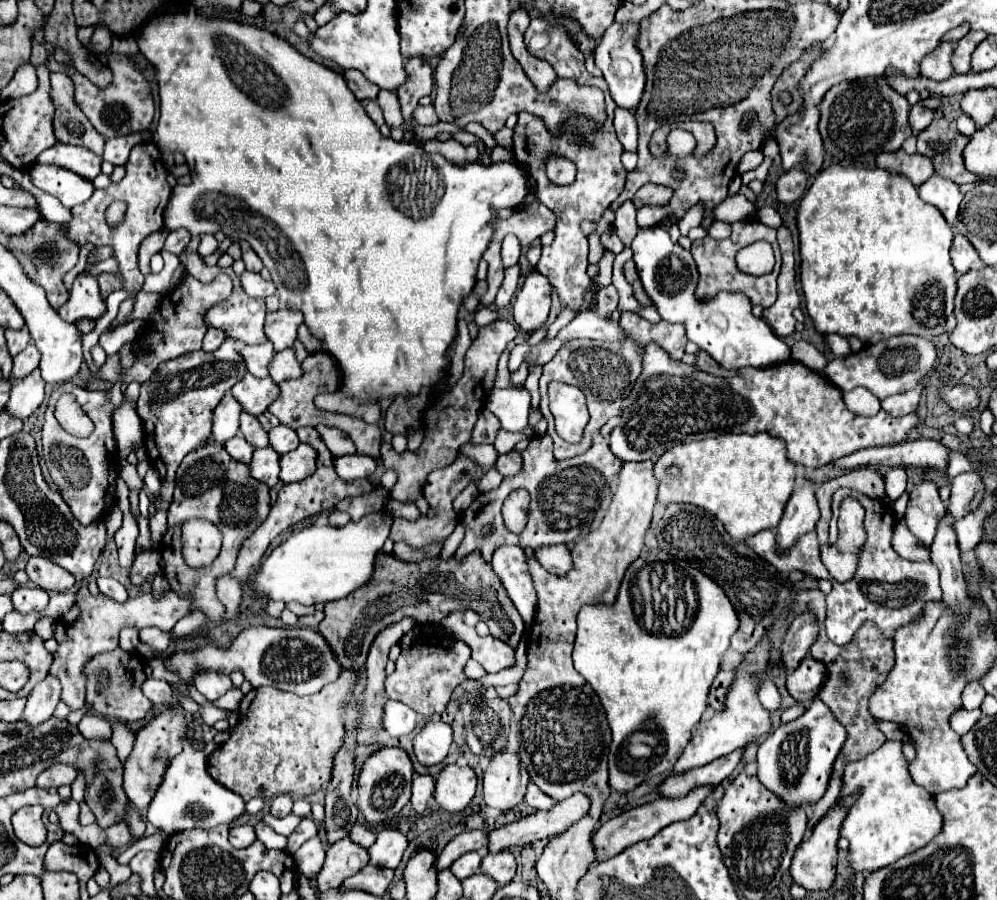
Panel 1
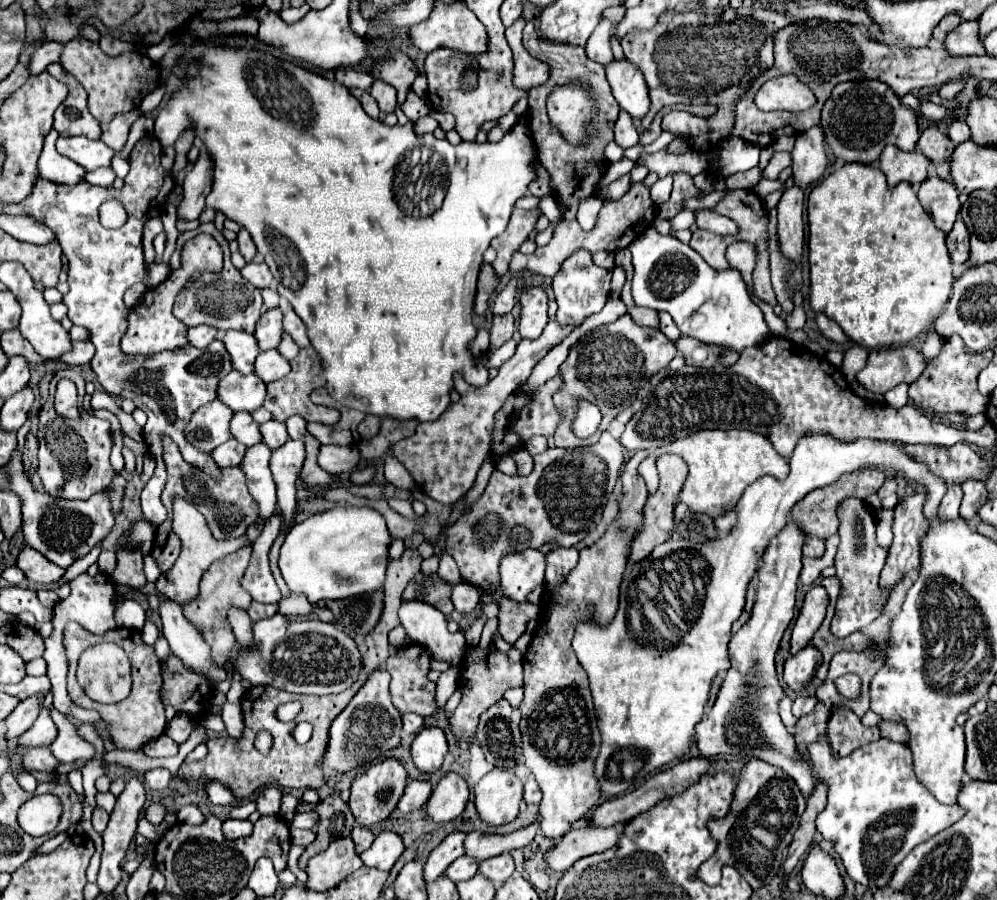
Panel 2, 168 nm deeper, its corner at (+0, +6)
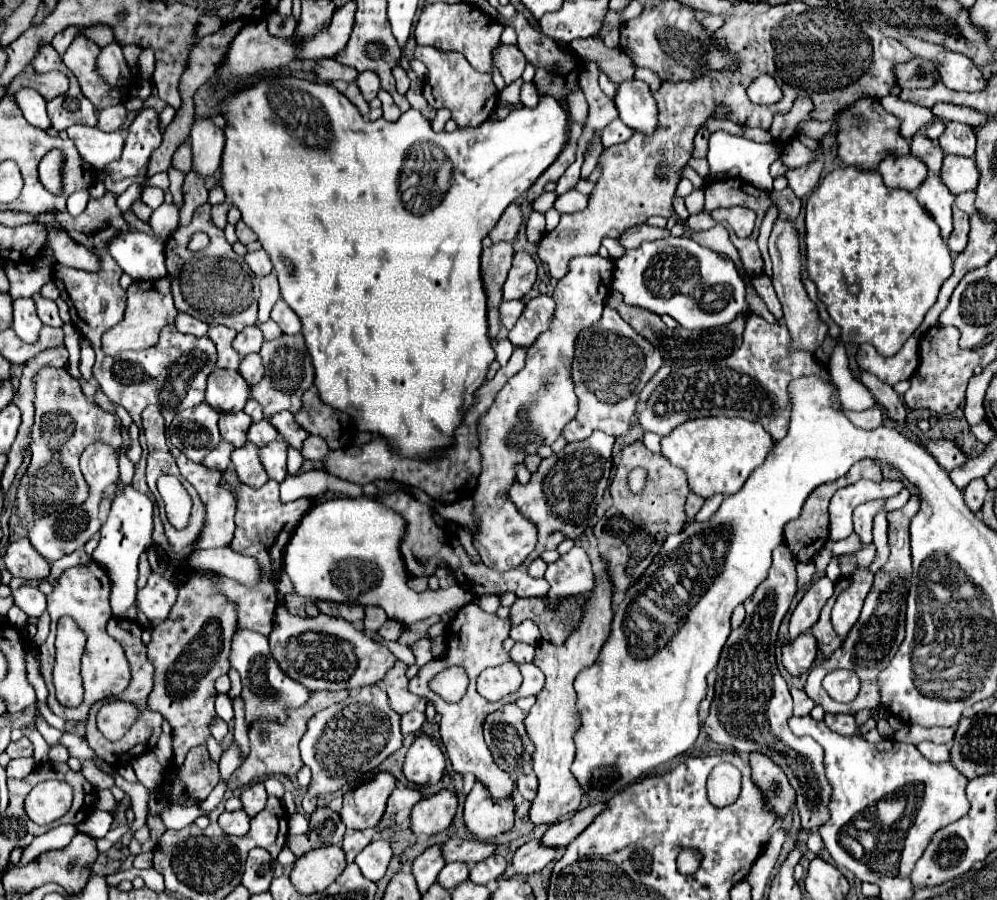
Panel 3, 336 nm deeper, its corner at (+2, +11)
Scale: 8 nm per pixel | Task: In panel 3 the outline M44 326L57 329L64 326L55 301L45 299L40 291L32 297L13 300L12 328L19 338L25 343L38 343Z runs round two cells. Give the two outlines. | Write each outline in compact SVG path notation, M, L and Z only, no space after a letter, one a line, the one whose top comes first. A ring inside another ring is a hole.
M40 291L31 297L35 301L37 315L44 326L62 328L64 323L59 316L58 307L55 301L45 299Z
M31 297L13 300L12 328L25 343L38 343L40 331L44 327L37 315L35 301Z

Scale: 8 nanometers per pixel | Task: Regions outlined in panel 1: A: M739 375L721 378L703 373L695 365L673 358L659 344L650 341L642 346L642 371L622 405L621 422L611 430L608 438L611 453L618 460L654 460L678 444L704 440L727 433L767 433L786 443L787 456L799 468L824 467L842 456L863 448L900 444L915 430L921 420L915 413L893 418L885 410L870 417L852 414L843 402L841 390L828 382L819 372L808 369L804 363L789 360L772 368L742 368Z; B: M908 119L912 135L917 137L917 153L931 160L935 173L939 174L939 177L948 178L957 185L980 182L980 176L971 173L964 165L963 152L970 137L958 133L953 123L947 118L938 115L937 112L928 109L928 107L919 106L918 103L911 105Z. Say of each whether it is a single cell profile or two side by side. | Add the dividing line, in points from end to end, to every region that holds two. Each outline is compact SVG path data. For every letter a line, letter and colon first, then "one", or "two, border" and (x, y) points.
A: one
B: two, border (937, 114), (927, 125), (916, 135)

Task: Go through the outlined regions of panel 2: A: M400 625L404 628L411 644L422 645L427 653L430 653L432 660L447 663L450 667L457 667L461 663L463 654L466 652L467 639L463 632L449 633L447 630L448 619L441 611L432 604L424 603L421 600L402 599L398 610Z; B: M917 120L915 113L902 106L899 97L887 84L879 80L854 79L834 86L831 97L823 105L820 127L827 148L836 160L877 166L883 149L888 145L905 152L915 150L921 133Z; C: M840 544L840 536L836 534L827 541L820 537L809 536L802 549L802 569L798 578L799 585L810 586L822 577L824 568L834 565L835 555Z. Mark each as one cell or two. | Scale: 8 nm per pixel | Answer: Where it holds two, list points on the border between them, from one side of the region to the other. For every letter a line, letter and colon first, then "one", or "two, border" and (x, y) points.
A: one
B: one
C: two, border (827, 541), (822, 555), (803, 556)

